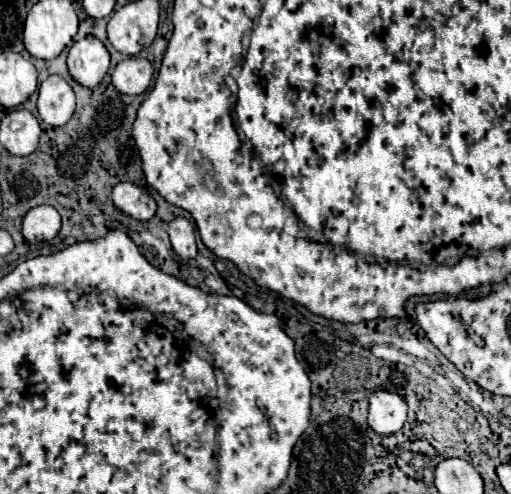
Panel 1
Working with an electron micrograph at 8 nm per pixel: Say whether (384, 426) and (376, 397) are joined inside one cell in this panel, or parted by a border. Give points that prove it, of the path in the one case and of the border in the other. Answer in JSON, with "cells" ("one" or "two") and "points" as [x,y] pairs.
{"cells":"one","points":[[378,412]]}

